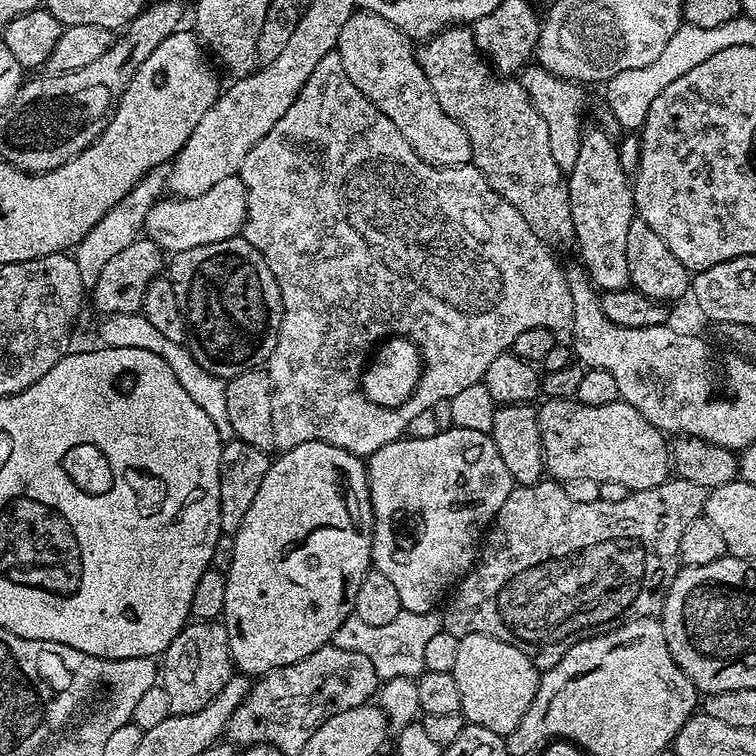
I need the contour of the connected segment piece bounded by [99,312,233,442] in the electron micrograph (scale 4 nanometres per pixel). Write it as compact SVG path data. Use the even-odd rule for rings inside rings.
M140 312L104 316L101 321L99 343L103 347L150 350L150 354L158 354L158 358L162 358L162 362L166 362L166 366L174 370L174 378L178 378L186 394L190 394L192 401L208 415L210 422L214 422L214 430L218 430L221 441L233 439L230 413L226 407L226 382L223 378L210 374L210 370L202 370L202 366L198 366L198 362L184 344L170 342L170 338L165 338Z

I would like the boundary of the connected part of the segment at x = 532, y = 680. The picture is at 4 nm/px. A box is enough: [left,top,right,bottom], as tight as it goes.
[451,634,541,738]

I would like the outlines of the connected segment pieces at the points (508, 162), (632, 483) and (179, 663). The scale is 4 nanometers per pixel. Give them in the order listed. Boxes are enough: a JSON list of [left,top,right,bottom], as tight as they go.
[[416,26,576,246],[539,400,670,492],[158,620,233,715]]

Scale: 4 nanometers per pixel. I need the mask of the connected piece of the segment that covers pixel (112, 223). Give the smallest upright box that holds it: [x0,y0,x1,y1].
[74,166,169,286]

